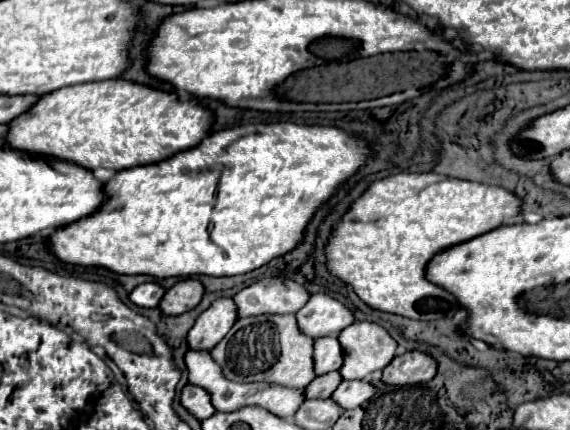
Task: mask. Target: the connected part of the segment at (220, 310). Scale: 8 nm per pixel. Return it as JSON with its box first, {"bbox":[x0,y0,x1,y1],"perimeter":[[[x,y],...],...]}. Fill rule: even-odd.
{"bbox":[187,298,237,350],"perimeter":[[[217,298],[195,322],[187,334],[189,348],[211,350],[237,322],[237,306],[233,298]]]}

